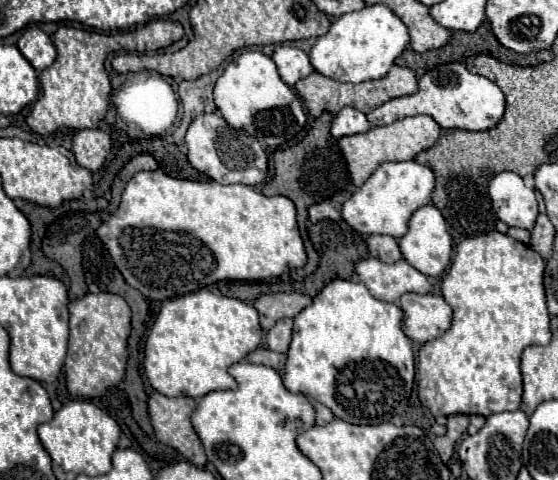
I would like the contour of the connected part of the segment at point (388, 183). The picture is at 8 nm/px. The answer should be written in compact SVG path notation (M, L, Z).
M384 162L378 170L364 182L362 188L354 192L350 200L342 206L342 216L360 234L390 234L402 238L408 230L410 216L420 206L426 206L432 200L434 192L434 174L428 166L410 162Z

